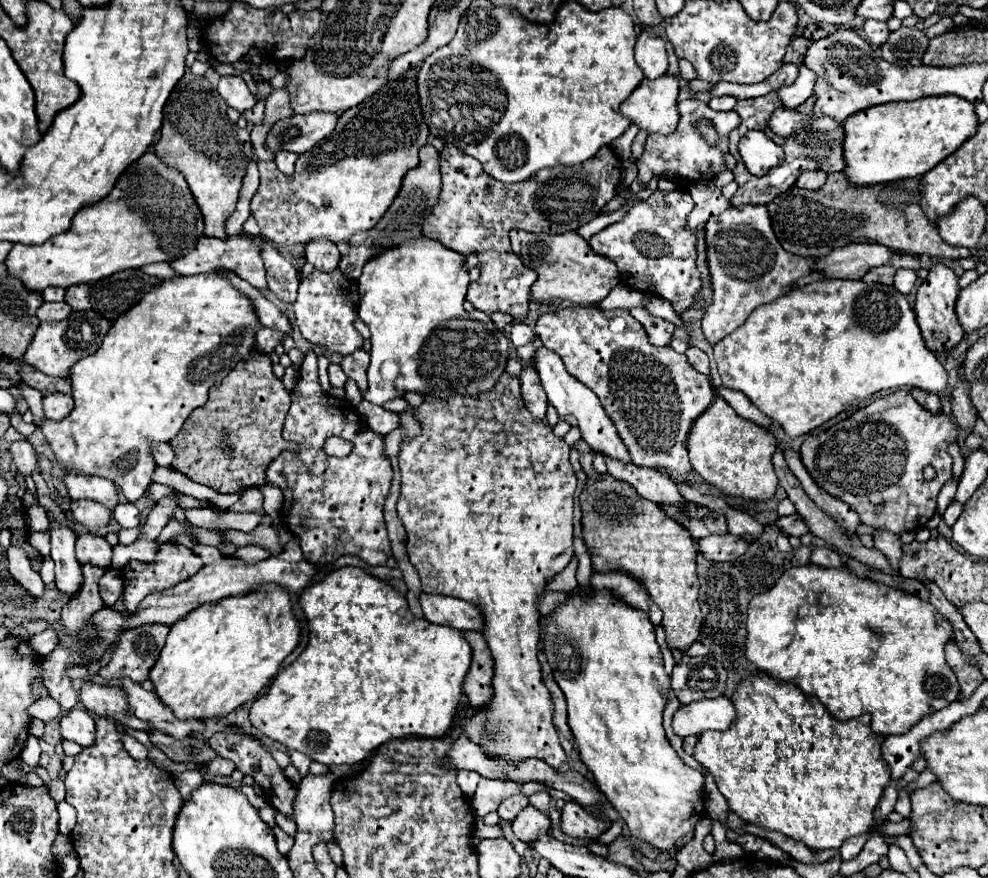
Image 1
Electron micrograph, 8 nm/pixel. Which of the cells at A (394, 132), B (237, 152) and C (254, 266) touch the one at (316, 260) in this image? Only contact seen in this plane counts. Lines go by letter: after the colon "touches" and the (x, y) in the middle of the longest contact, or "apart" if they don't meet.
A: touches (319, 239)
B: apart
C: apart

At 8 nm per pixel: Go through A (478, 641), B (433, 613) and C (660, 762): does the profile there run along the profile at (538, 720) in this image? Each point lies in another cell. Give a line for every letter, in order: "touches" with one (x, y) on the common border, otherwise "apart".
A: touches (492, 674)
B: touches (463, 600)
C: touches (540, 629)

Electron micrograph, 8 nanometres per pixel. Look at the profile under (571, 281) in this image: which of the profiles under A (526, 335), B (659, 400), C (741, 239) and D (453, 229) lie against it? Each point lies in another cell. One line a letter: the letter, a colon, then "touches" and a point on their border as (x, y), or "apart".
A: apart
B: touches (584, 305)
C: apart
D: touches (521, 259)

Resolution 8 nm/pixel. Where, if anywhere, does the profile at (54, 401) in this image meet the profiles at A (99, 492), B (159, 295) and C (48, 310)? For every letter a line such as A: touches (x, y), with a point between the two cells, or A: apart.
A: apart
B: touches (53, 419)
C: apart

